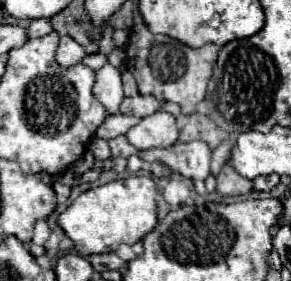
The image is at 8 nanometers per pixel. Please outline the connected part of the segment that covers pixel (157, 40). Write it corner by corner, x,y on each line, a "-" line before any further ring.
139,23
131,29
129,45
125,47
127,67
137,81
139,93
153,95
161,101
173,101
181,107
183,115
193,113
197,103
203,101
209,77
213,73
213,63
217,59
217,53
219,53
219,47
215,43
193,49
193,47
187,47
167,35
151,33
145,23

